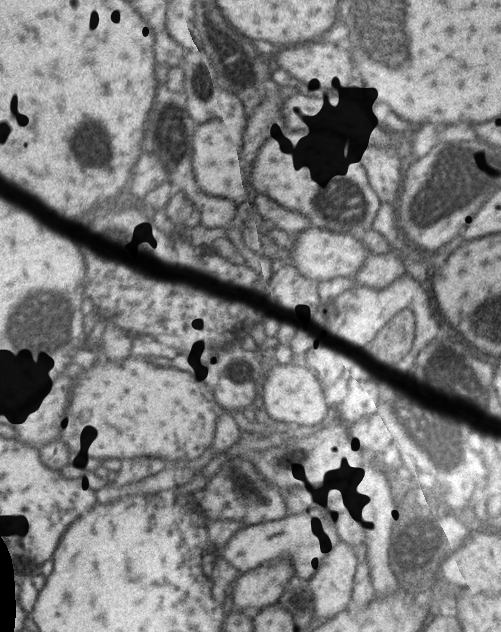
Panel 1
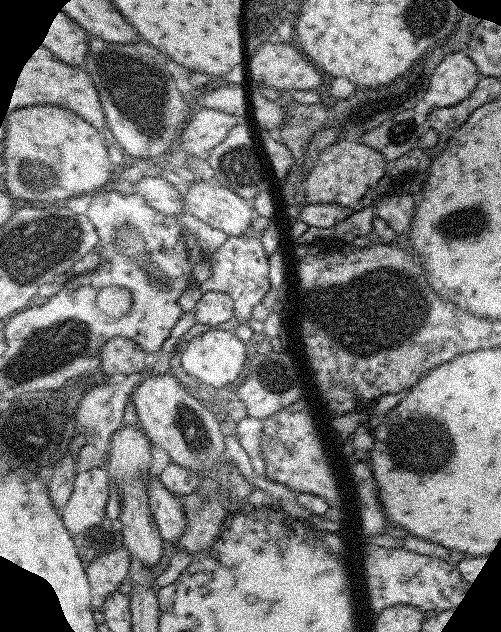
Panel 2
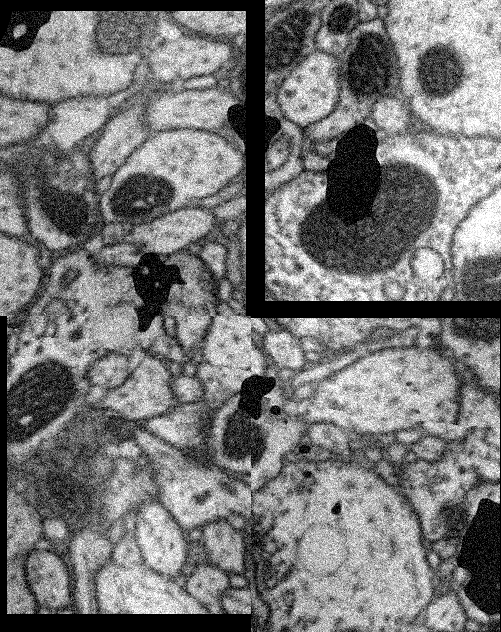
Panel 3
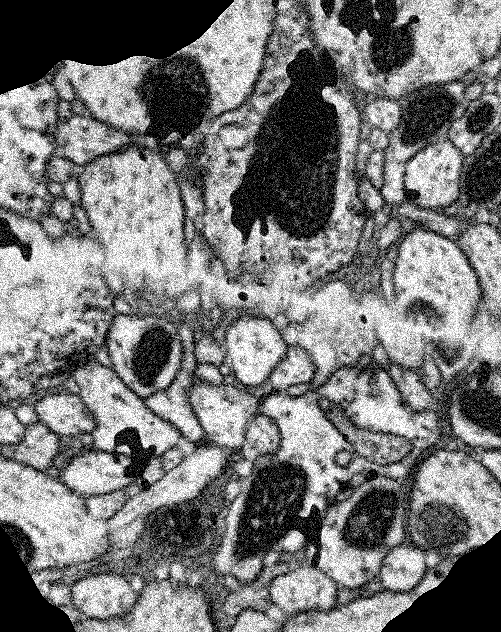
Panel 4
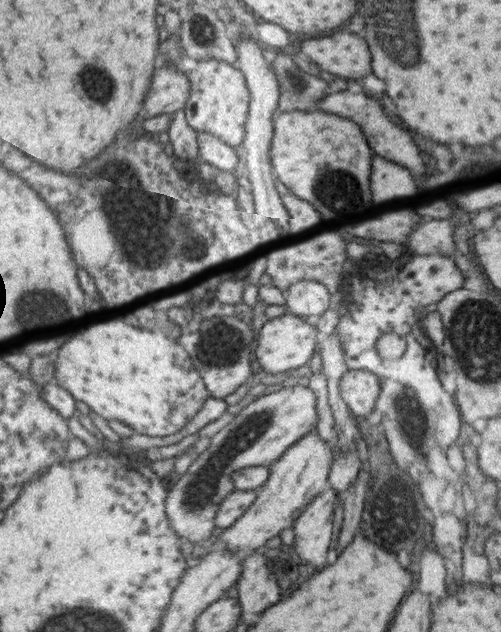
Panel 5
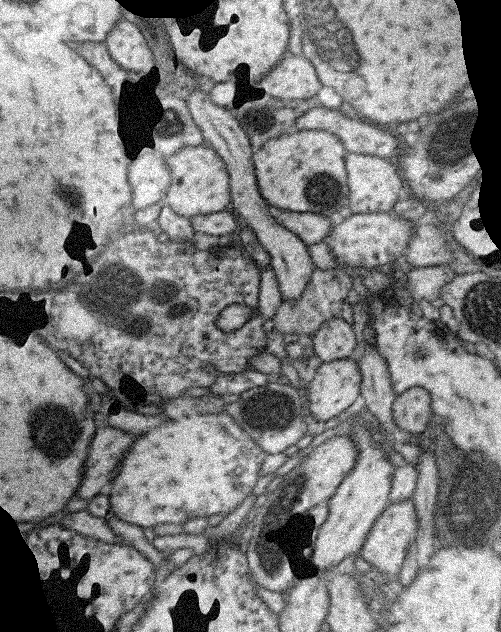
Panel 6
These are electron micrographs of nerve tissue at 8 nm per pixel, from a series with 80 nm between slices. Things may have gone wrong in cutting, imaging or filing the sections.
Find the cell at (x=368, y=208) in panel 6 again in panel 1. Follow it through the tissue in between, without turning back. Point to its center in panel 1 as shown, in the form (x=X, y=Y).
(x=383, y=172)

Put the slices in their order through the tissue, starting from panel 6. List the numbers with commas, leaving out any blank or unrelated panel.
6, 5, 2, 1, 4, 3

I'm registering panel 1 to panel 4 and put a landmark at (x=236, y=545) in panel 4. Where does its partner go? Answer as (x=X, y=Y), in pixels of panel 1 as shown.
(x=440, y=466)

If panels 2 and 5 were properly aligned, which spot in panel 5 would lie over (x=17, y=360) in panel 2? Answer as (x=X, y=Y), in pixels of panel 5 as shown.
(x=431, y=452)

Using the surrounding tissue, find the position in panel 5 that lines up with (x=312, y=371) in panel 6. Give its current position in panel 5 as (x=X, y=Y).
(x=278, y=315)

